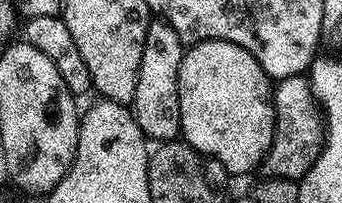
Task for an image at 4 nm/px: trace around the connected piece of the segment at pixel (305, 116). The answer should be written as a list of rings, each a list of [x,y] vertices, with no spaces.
[[[306,74],[294,75],[278,80],[273,87],[275,101],[275,128],[273,141],[263,158],[261,171],[272,179],[303,178],[313,169],[317,157],[323,151],[325,138],[325,120],[311,88],[311,80]]]

